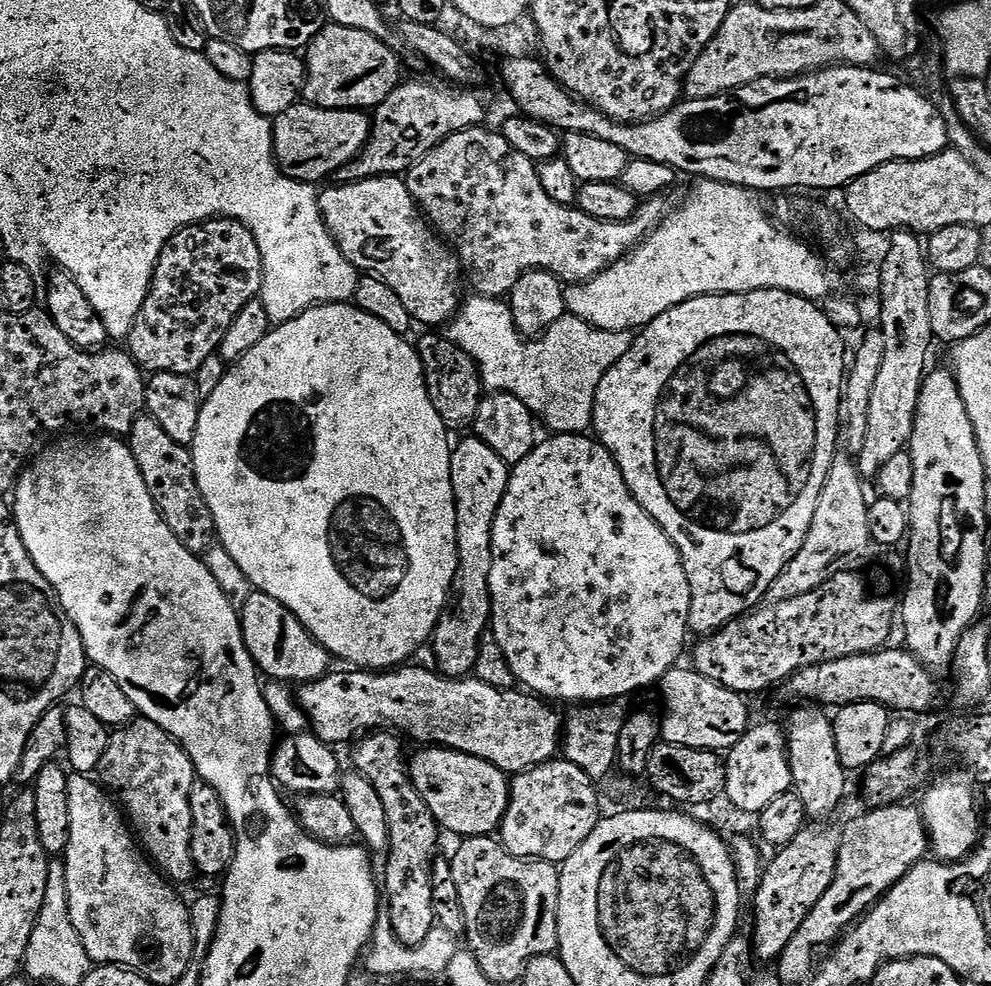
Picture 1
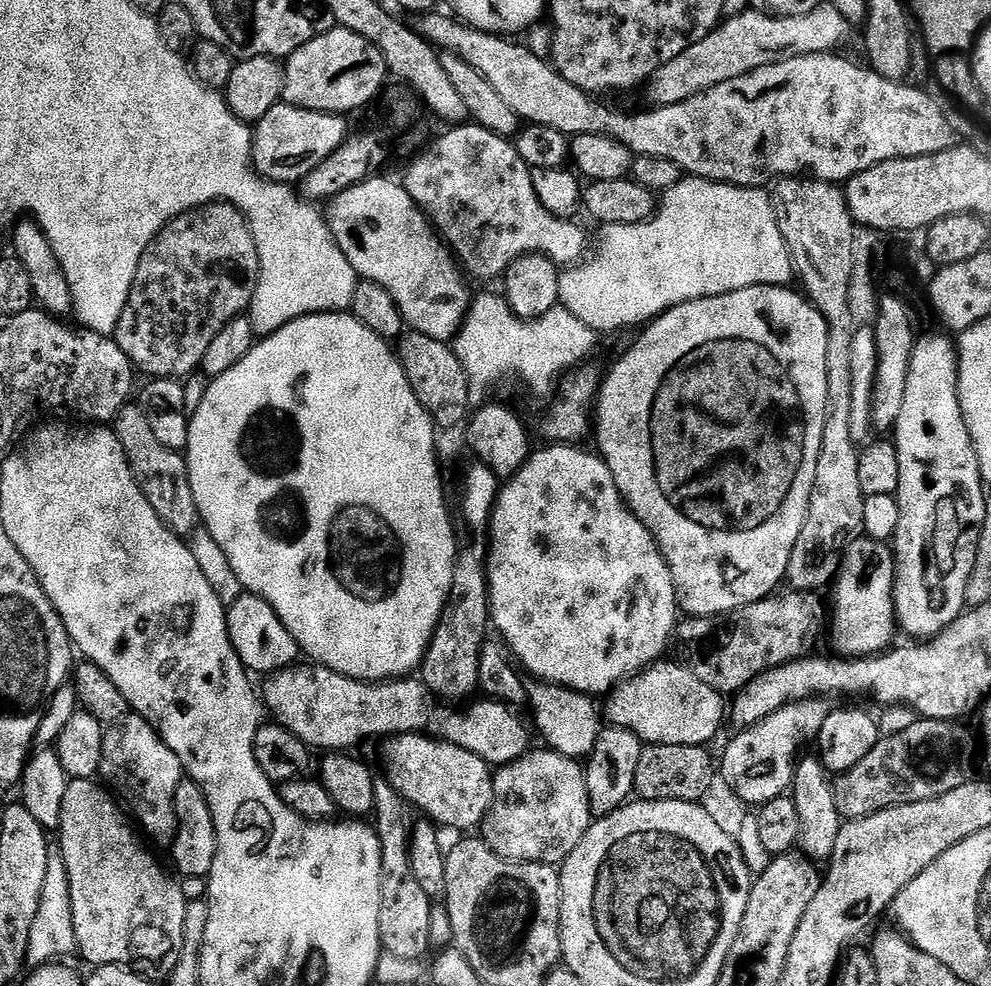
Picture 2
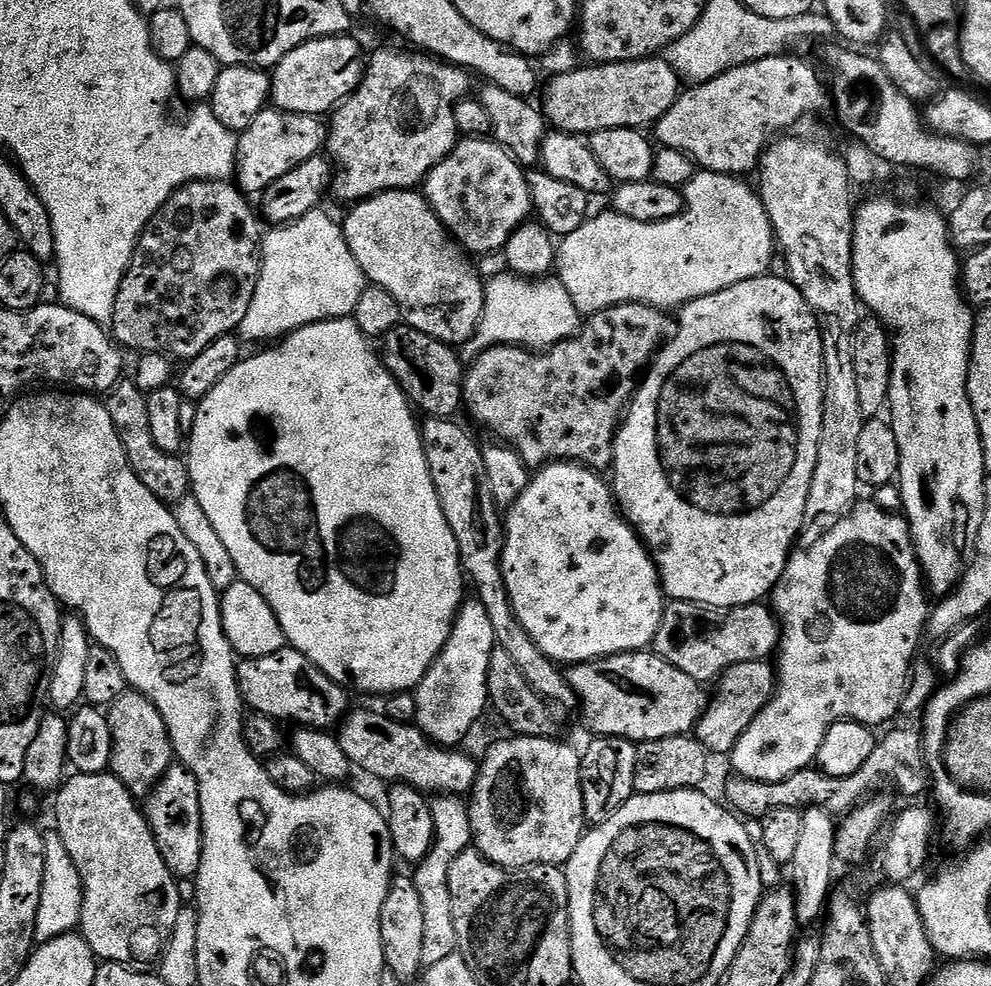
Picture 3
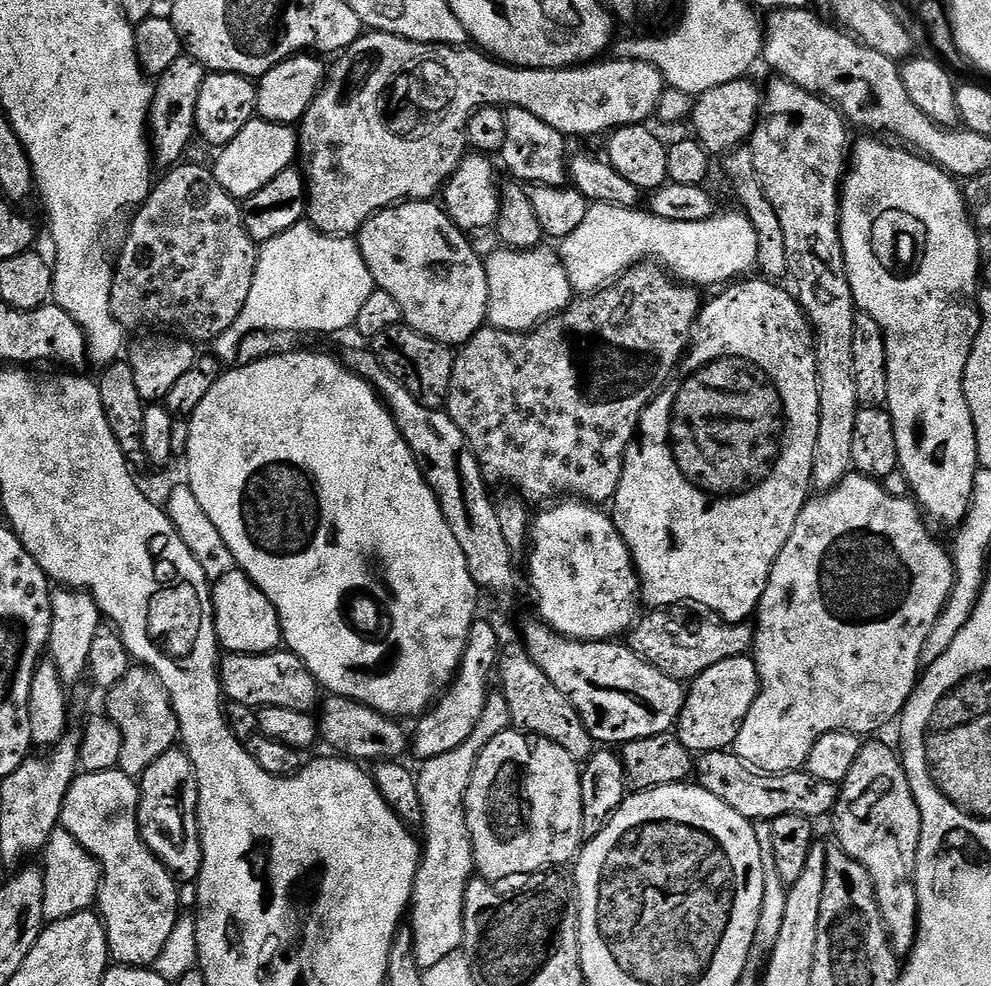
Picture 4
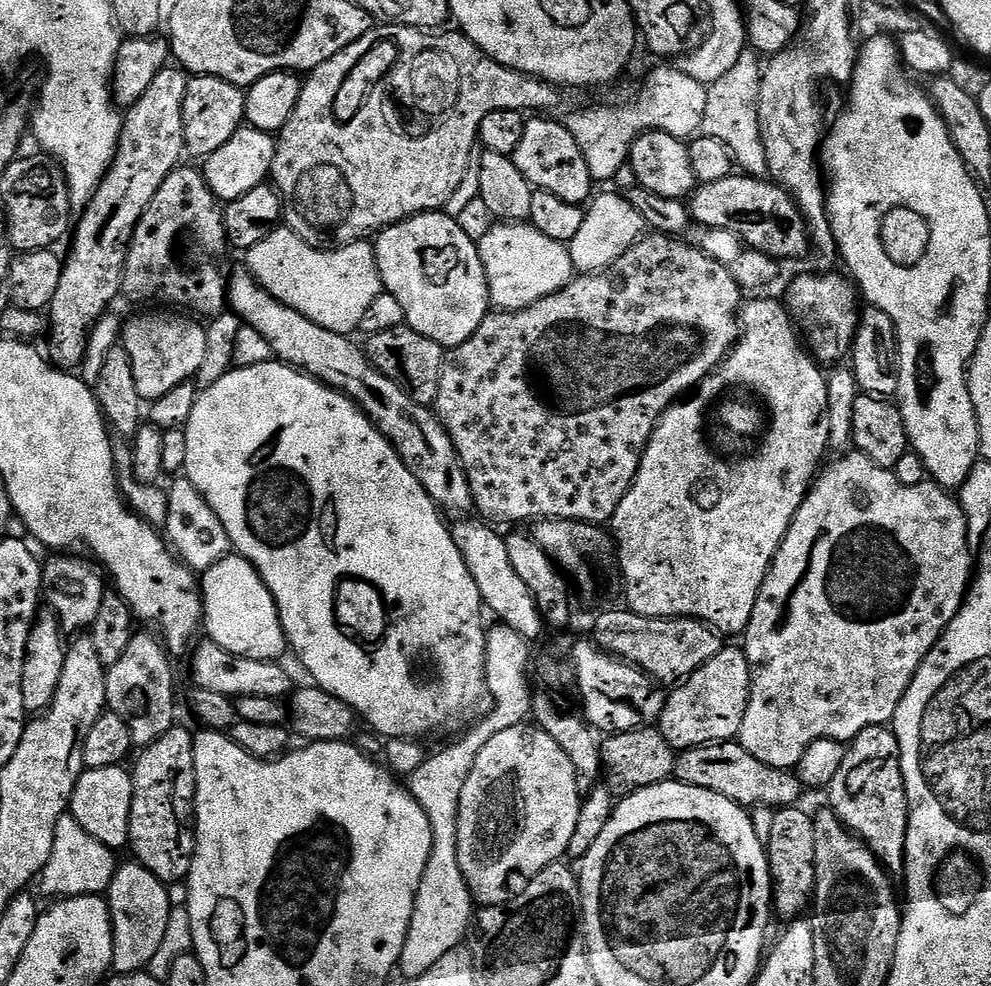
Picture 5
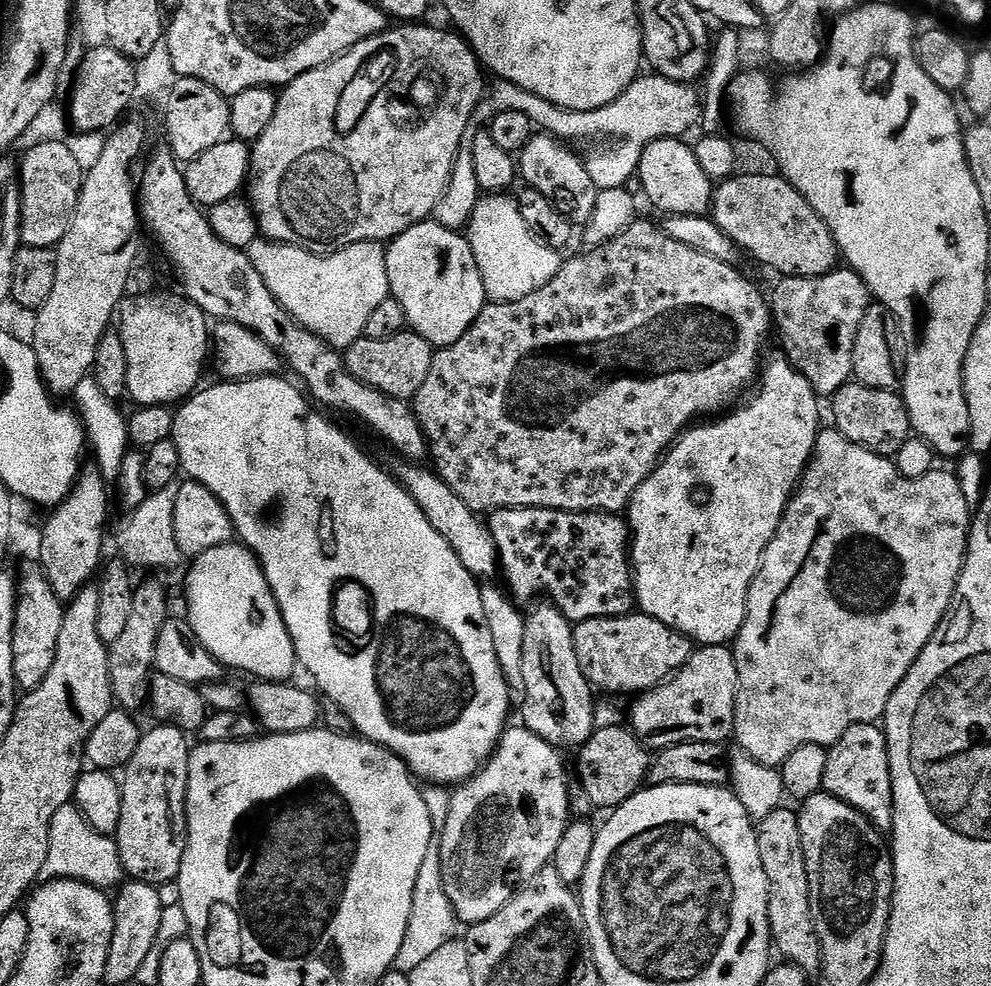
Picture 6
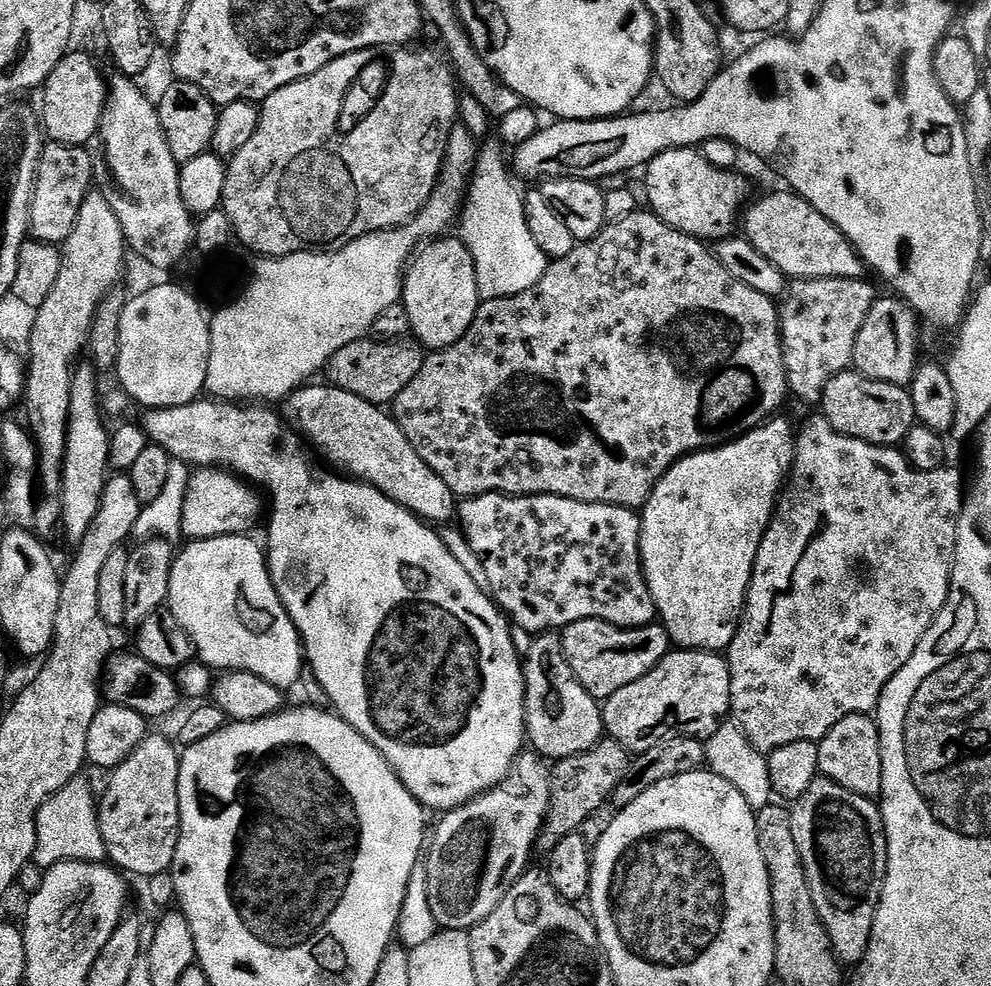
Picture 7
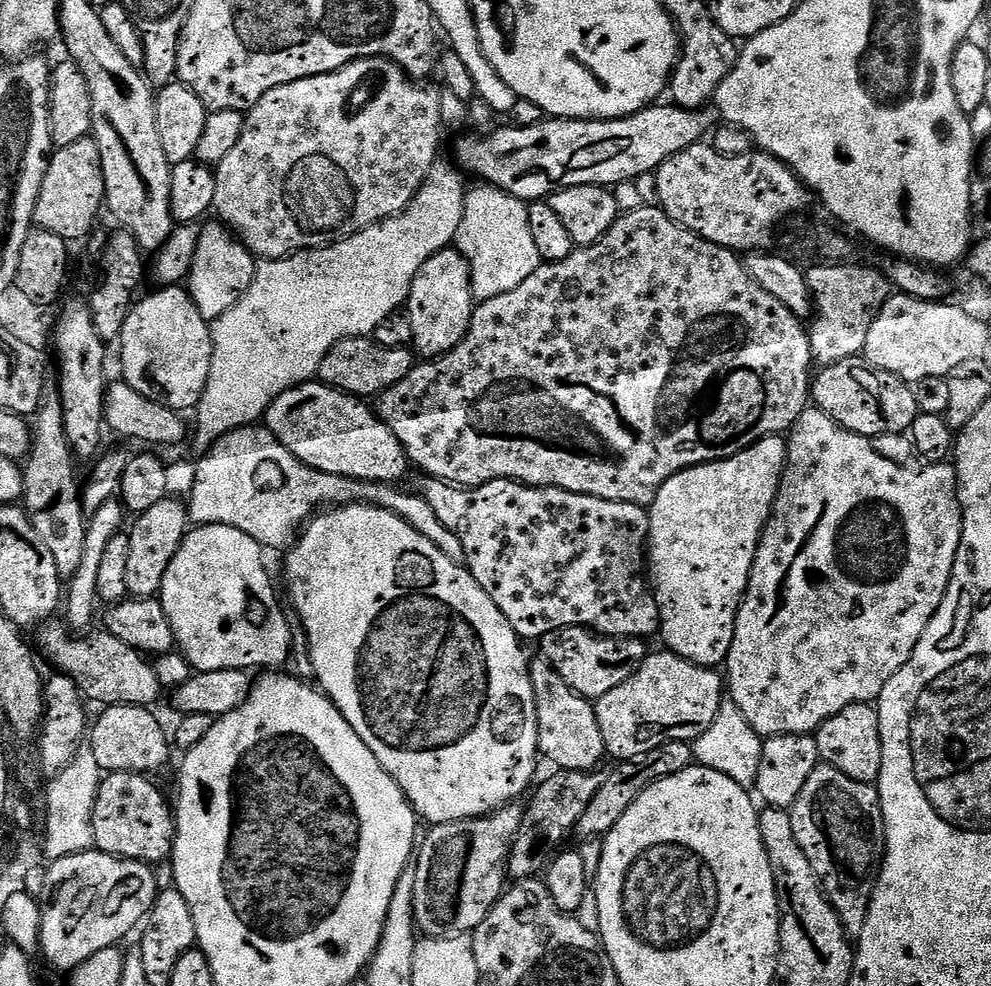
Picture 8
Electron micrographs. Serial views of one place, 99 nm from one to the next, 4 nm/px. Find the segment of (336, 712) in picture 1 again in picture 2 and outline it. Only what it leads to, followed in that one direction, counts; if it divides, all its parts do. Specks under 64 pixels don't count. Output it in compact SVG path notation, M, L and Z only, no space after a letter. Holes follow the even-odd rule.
M297 662L289 667L281 668L269 675L262 688L262 704L265 709L272 711L271 719L286 730L293 732L309 749L324 748L325 753L352 750L355 744L368 740L371 736L384 738L389 735L400 736L403 732L429 731L428 727L436 720L437 697L424 685L420 678L397 678L383 682L355 680L343 676L322 664L315 662ZM483 699L465 712L448 712L438 717L435 735L449 744L470 750L470 754L478 754L478 758L485 760L489 766L509 764L529 751L528 728L508 704L498 699Z

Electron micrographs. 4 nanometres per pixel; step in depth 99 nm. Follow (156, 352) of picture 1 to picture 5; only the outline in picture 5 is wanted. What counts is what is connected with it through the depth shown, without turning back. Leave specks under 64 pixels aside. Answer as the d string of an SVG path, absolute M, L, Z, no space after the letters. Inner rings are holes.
M199 167L175 168L158 186L157 193L150 198L134 230L128 247L128 257L124 263L123 295L128 295L132 300L165 300L168 304L177 304L177 309L188 314L197 312L200 316L212 316L208 318L219 317L216 315L226 308L228 282L226 272L218 265L212 264L212 259L222 255L226 250L229 251L229 248L227 232L224 229L224 208L205 182L203 171ZM188 252L196 255L189 264Z

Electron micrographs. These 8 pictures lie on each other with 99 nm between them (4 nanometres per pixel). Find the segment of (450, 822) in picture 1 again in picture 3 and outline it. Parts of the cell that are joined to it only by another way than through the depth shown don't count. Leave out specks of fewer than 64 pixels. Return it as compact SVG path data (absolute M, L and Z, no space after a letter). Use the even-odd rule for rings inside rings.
M360 708L349 711L348 715L338 725L338 739L342 750L346 750L346 758L350 758L353 769L361 768L366 774L374 774L374 778L382 778L392 784L408 784L416 791L423 794L447 794L449 796L463 797L471 793L472 787L476 785L476 773L478 771L477 761L471 760L464 750L449 750L433 744L413 726L411 723L403 724L400 720L391 720L380 712L367 712Z

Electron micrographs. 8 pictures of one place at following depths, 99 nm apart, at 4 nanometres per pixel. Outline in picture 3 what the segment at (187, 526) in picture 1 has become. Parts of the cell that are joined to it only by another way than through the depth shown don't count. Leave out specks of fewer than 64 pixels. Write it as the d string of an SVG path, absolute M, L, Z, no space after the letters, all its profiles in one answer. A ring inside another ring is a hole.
M124 378L107 393L106 405L114 428L118 432L122 446L126 450L128 464L138 474L138 482L157 496L163 504L175 506L182 498L190 494L192 483L188 477L187 463L179 455L161 450L150 434L150 406L145 392L136 385L135 379Z

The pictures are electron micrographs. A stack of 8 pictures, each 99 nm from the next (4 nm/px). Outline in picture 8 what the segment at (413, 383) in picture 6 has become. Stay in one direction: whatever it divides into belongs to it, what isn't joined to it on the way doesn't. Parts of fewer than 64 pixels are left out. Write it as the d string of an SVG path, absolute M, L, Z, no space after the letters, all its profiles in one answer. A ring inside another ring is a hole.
M352 336L338 342L320 363L319 379L339 392L349 392L351 396L378 398L390 386L398 386L414 367L414 352L411 347L391 348L376 343L375 339Z

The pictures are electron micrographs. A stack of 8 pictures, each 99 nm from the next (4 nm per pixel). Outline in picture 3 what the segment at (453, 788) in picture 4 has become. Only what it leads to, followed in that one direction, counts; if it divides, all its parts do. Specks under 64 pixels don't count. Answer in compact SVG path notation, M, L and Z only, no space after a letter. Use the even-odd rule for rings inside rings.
M436 794L431 797L430 803L436 837L433 839L432 849L414 868L418 894L422 897L422 910L426 913L426 950L422 950L425 969L434 966L434 962L442 962L442 958L450 958L450 954L457 951L454 910L450 910L450 866L454 866L458 854L474 844L468 805L461 797Z

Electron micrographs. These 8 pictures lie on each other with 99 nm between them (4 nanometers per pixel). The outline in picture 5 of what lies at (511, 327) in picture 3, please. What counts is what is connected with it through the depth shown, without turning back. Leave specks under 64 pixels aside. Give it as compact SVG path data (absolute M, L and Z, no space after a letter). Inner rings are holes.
M496 222L493 225L493 228L484 237L479 237L478 247L482 266L486 270L486 278L488 279L488 299L497 309L505 312L517 312L558 290L562 290L574 279L572 259L567 247L550 246L546 234L533 228L531 223Z

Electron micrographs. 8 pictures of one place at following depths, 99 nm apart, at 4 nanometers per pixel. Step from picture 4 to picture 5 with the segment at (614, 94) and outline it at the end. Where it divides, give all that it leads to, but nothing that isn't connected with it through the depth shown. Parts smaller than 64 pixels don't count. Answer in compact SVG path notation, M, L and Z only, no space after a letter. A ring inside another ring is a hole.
M384 24L383 26L374 26L367 34L362 37L362 42L354 41L350 46L346 46L342 51L338 54L334 54L334 58L330 58L326 62L322 62L322 66L318 66L317 68L313 68L311 72L307 73L306 79L303 81L300 97L298 98L298 106L294 106L294 114L290 114L290 118L286 122L286 126L282 131L275 137L276 142L276 153L274 154L274 162L272 163L272 175L270 177L271 183L274 185L276 192L279 193L280 201L283 204L283 223L288 223L288 228L293 237L297 240L304 240L310 246L314 246L315 248L322 248L325 250L331 250L333 248L340 248L344 244L355 244L357 242L363 241L365 238L375 237L378 233L382 231L383 228L388 228L392 224L396 224L400 220L409 220L411 216L416 216L420 212L434 212L445 207L445 204L451 195L454 194L455 190L458 189L460 183L462 183L465 178L469 175L468 172L468 159L472 156L472 147L475 149L478 144L478 133L480 130L480 123L482 122L482 118L486 118L486 114L494 114L495 112L519 112L521 114L544 114L547 108L556 108L560 104L560 96L562 96L561 89L557 88L554 84L547 84L545 80L539 80L536 76L527 76L526 74L522 74L518 70L514 70L513 68L507 68L506 66L502 66L498 62L494 62L494 58L490 58L487 54L476 45L476 43L471 40L468 36L464 35L463 32L459 30L453 30L453 32L444 32L448 30L440 30L440 31L432 31L425 30L422 28L407 28L406 26L402 26L401 24ZM382 36L398 36L398 58L396 58L396 62L392 60L390 64L388 64L388 68L382 72L382 74L378 74L378 78L376 80L372 80L372 82L378 82L376 86L372 86L372 92L368 94L368 100L366 100L366 104L362 106L362 110L358 112L358 122L354 124L354 126L350 126L350 128L342 128L342 126L338 126L338 124L332 124L332 112L334 112L334 100L336 100L336 96L338 96L338 92L336 92L336 88L338 88L338 84L340 84L340 80L342 80L342 76L344 76L344 70L348 70L354 62L356 62L356 58L360 56L360 52L364 52L364 50L368 50L370 46L372 46L372 42L376 42L378 38L382 38Z

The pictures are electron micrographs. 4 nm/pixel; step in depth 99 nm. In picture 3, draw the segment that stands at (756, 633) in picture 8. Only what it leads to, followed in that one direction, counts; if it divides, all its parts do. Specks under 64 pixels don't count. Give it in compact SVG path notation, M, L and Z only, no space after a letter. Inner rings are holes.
M857 503L847 516L836 521L835 526L828 529L819 537L817 544L809 546L805 552L793 551L788 557L788 564L784 568L782 578L776 583L776 587L770 593L770 607L776 614L776 619L782 625L782 635L778 655L774 660L776 673L776 691L772 693L772 700L746 726L742 738L734 746L730 753L732 760L732 772L738 776L744 776L748 780L758 782L782 782L782 778L790 778L790 774L798 774L798 770L810 768L815 765L818 746L822 746L822 738L826 738L826 730L834 726L839 720L853 720L859 724L877 726L901 715L903 698L907 694L908 682L912 665L917 659L916 651L920 648L920 639L925 639L926 629L929 622L930 601L926 591L926 581L923 572L920 571L920 559L916 557L916 546L912 543L912 529L903 515L895 516L876 504Z

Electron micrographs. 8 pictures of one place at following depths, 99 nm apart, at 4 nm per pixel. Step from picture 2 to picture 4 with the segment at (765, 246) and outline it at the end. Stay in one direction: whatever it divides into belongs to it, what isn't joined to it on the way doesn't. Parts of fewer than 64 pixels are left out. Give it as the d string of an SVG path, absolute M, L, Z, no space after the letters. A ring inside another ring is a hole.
M593 203L586 218L582 218L582 223L578 225L578 230L574 230L574 234L559 241L558 255L570 278L573 293L599 292L641 262L655 262L667 269L675 279L689 286L701 286L700 284L724 286L751 273L757 267L758 235L755 234L754 226L740 210L735 212L720 210L700 222L666 221L665 218L656 217L649 210L640 211L639 207L623 208L614 204Z

